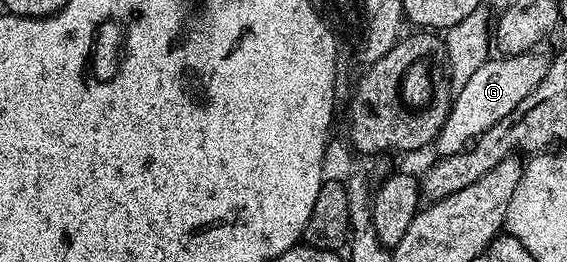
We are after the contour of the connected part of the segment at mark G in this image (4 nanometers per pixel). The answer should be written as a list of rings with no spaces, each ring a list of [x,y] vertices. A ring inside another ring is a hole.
[[[540,51],[522,54],[496,55],[481,65],[466,85],[455,92],[447,117],[442,124],[434,149],[439,156],[463,152],[480,134],[506,118],[539,86],[547,74],[550,59]]]

